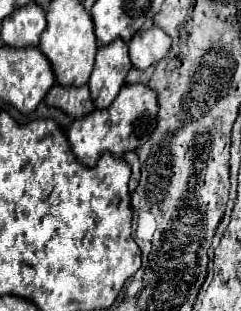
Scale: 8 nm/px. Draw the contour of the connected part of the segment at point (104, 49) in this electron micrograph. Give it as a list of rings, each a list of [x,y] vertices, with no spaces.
[[[115,40],[109,46],[101,46],[97,50],[95,68],[89,78],[89,92],[97,110],[111,106],[131,68],[127,44],[123,40]]]

